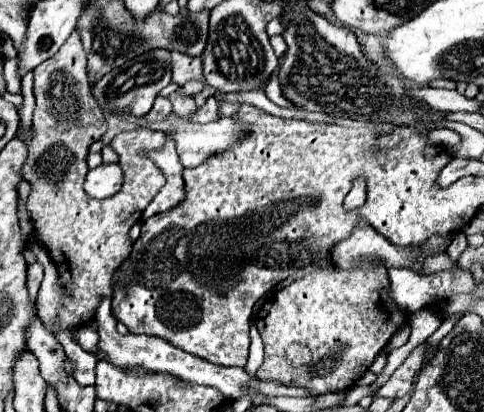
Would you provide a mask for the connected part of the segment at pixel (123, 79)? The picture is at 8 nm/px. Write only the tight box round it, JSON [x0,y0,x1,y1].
[91,49,171,117]

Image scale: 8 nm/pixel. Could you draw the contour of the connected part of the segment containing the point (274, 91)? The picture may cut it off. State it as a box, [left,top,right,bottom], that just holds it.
[265,75,293,107]

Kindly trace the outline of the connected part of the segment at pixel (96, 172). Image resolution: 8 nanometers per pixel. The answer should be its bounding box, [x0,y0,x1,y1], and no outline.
[85,165,123,199]

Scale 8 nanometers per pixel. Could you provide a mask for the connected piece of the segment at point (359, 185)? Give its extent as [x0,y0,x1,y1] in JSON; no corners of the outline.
[345,179,365,209]

